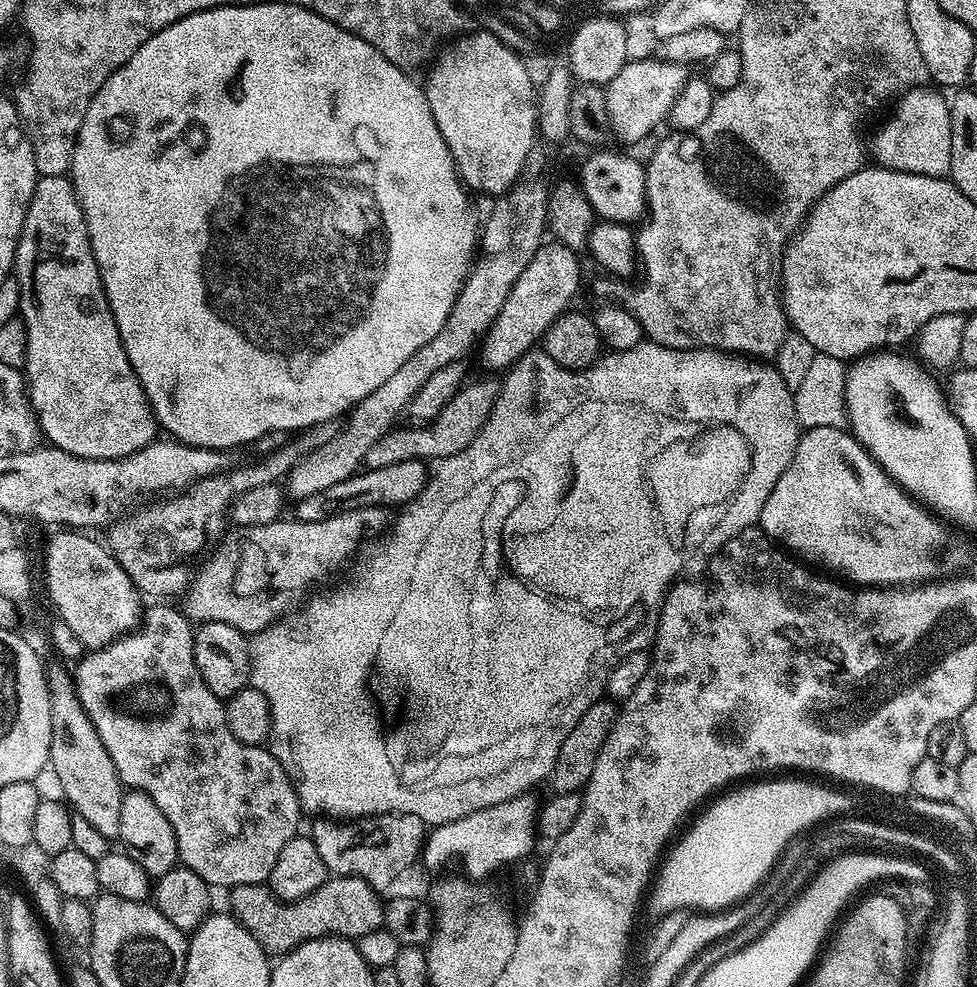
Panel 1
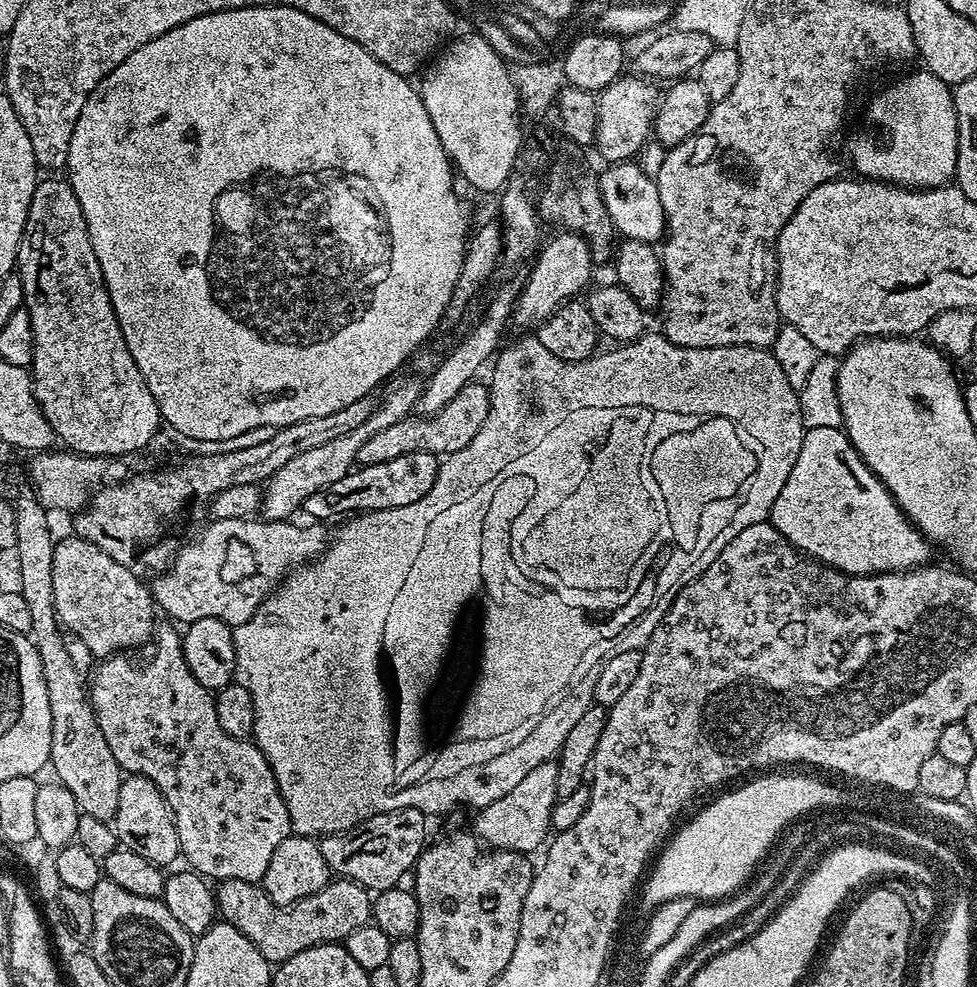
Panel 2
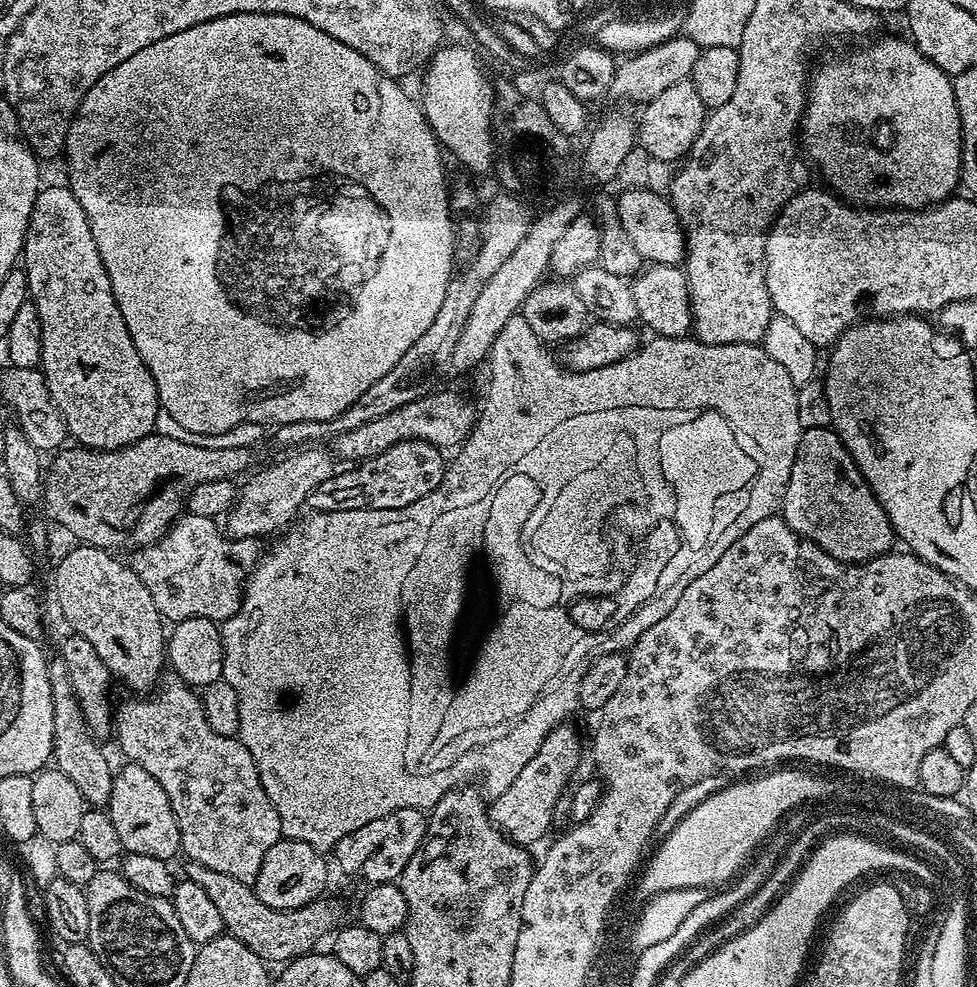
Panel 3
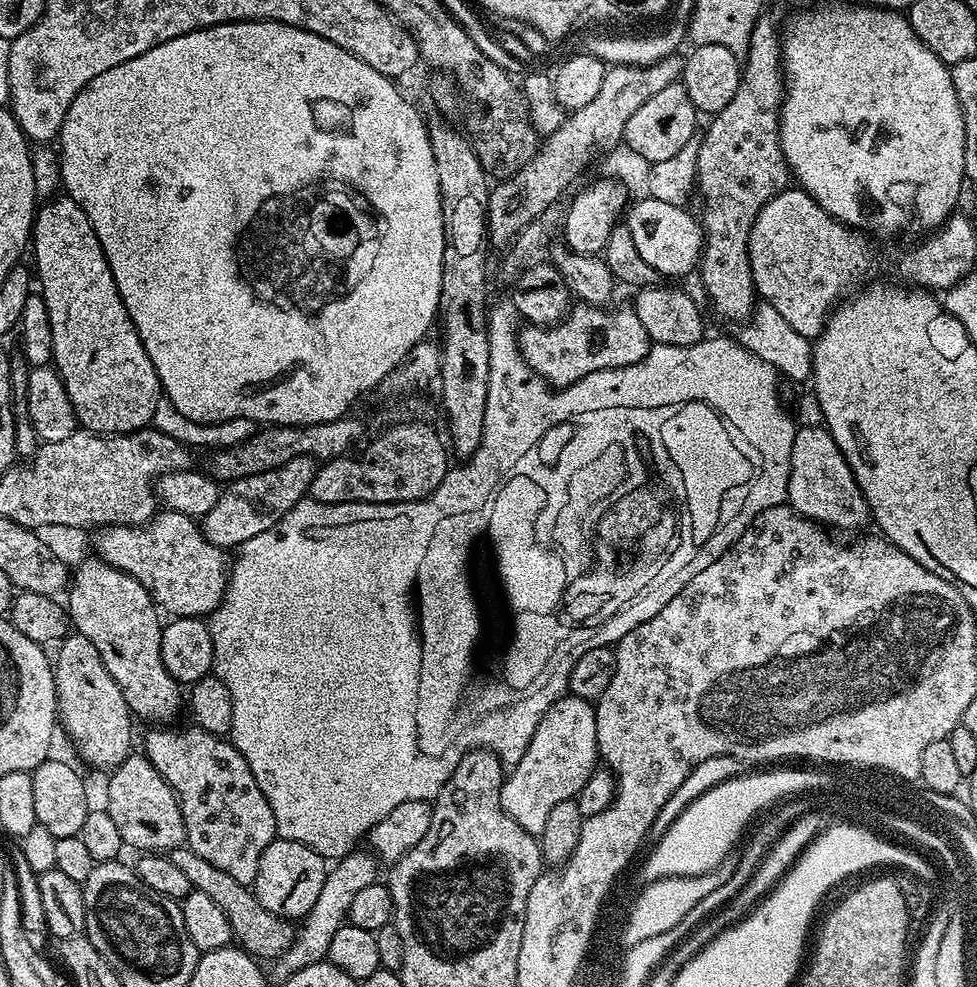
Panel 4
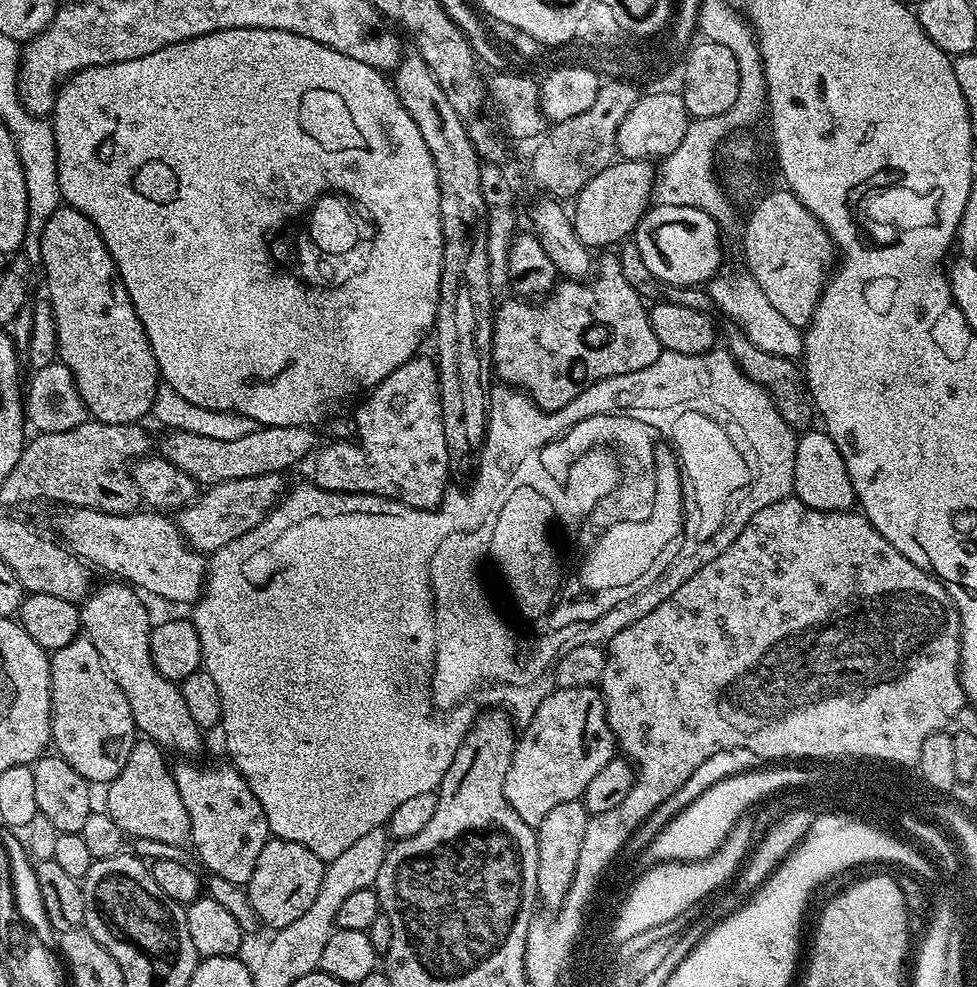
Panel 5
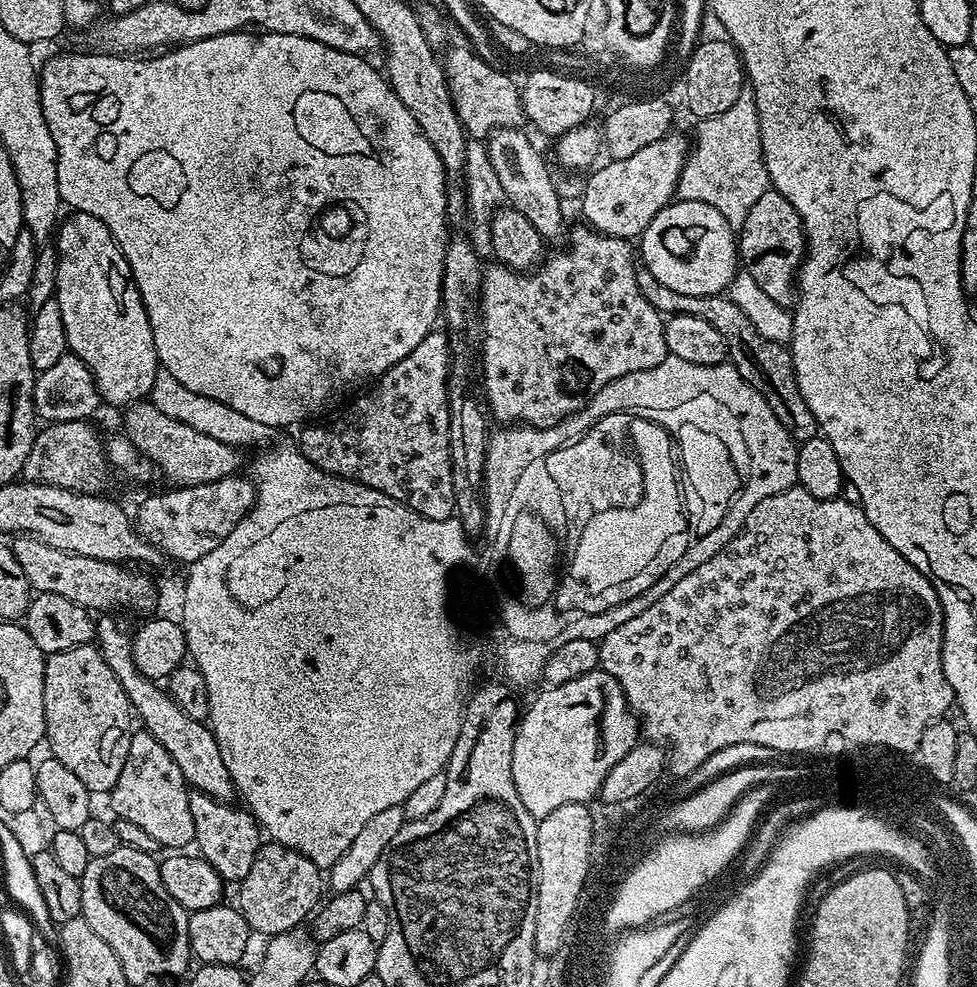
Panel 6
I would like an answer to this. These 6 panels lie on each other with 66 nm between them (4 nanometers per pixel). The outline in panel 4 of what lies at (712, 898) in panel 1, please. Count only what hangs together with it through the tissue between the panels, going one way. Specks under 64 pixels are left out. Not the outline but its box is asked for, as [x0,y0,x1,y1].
[643,770,821,878]

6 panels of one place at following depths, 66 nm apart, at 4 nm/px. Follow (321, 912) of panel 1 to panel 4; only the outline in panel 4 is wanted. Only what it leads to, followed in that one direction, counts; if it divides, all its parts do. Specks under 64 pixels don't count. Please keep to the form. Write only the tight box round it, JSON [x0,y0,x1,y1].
[168,846,296,960]

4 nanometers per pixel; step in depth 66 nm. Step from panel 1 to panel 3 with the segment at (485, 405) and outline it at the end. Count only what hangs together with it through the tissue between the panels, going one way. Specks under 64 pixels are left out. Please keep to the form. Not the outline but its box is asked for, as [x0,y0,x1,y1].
[330,390,478,462]

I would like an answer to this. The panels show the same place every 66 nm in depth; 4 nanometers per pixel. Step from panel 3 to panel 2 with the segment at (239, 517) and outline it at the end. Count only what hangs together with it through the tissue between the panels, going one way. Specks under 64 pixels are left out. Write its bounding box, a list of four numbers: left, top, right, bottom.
[262,382,421,520]

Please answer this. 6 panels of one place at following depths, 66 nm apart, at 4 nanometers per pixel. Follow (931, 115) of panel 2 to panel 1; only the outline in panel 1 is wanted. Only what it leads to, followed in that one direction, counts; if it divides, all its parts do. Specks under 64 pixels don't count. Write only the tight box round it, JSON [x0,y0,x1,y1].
[872,86,952,176]

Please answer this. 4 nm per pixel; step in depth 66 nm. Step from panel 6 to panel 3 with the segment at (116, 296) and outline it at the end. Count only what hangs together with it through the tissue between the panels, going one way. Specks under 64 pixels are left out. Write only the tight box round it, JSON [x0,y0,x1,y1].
[22,184,162,452]

